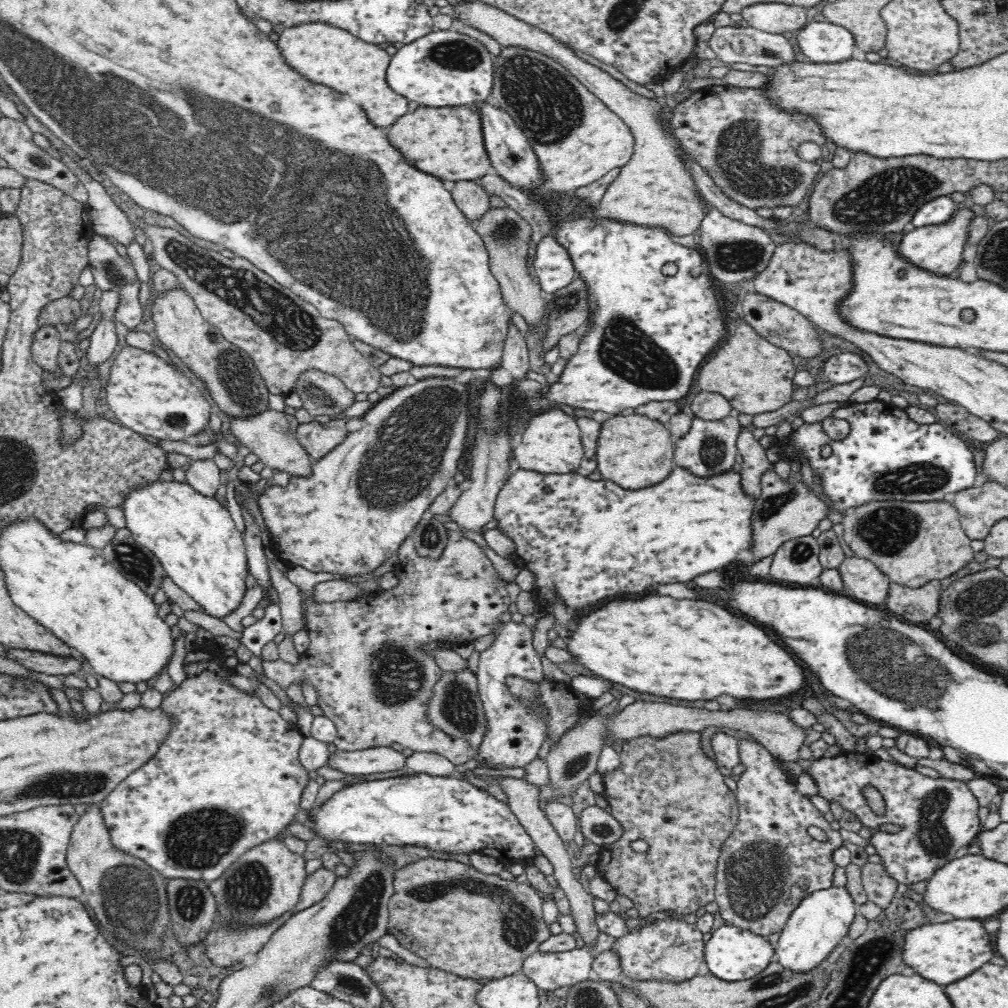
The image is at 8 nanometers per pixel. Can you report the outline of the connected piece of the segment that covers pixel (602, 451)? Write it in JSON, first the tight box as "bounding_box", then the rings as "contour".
{"bounding_box":[597,414,674,490],"contour":[[[644,414],[614,415],[601,424],[597,444],[597,469],[604,479],[626,490],[638,490],[662,482],[672,472],[674,462],[673,434],[658,420]]]}

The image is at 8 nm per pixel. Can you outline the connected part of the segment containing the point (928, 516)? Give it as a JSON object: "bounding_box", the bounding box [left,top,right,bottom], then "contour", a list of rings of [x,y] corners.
{"bounding_box":[843,500,973,588],"contour":[[[872,500],[844,511],[843,538],[856,557],[871,560],[891,582],[920,588],[930,580],[956,574],[973,558],[972,539],[962,532],[957,508],[950,502]]]}

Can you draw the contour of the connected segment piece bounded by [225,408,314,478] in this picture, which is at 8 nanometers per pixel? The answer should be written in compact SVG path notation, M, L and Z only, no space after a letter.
M268 408L252 416L231 416L225 412L230 419L230 433L241 444L247 446L250 452L258 456L258 460L265 466L269 466L275 472L288 472L292 477L309 477L313 473L313 463L311 456L299 443L294 432L290 431L290 424L286 419L286 413L278 412Z

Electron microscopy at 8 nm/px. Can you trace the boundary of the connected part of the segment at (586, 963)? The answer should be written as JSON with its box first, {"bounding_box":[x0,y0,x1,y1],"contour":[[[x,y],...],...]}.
{"bounding_box":[521,932,616,990],"contour":[[[601,932],[593,949],[590,947],[574,950],[544,952],[538,950],[523,962],[521,972],[531,978],[538,988],[556,990],[560,986],[571,986],[576,982],[588,980],[593,975],[592,958],[602,950],[608,950],[616,938]]]}

